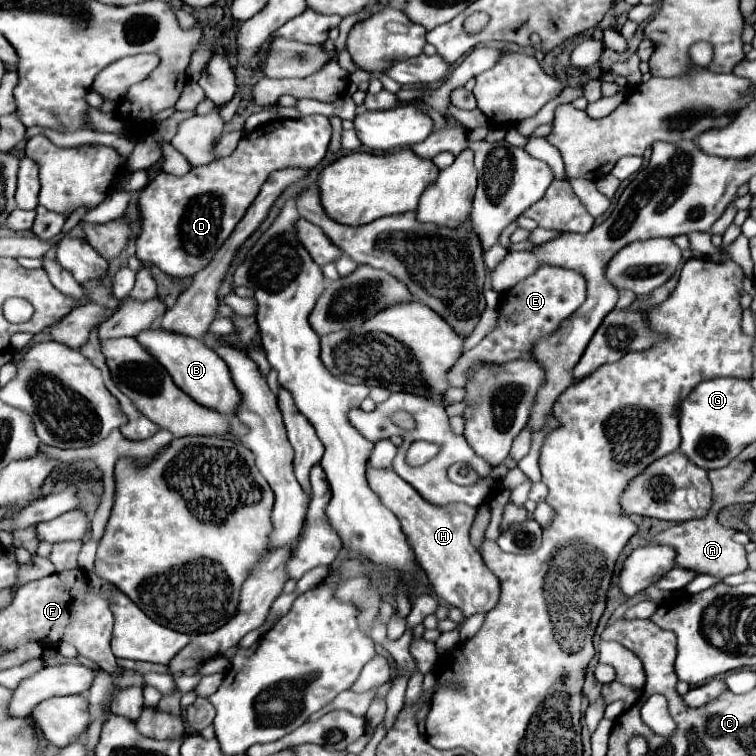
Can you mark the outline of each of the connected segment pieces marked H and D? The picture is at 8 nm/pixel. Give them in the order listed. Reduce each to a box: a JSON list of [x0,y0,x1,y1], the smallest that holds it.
[[368,466,500,618],[136,116,330,278]]

